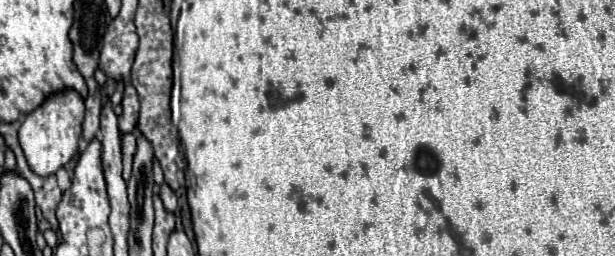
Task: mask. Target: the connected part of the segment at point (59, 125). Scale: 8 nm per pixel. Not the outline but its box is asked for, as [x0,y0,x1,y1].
[18,91,84,177]

